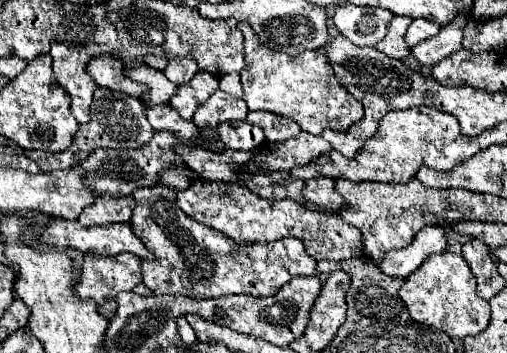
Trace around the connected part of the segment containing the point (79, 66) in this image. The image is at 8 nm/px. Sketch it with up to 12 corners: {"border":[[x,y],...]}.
{"border":[[51,43],[53,75],[79,123],[91,119],[97,83],[85,75],[89,53]]}

